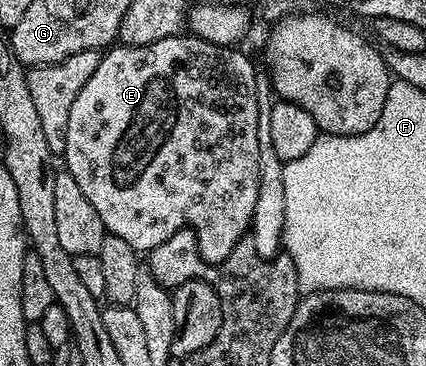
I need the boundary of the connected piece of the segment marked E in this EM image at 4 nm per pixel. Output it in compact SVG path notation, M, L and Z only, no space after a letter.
M180 33L173 37L165 37L165 41L153 41L140 47L115 45L100 58L97 69L81 93L77 93L77 101L73 101L73 109L69 109L69 129L65 133L65 149L61 159L65 161L65 170L81 185L81 193L89 197L89 205L97 209L101 221L108 232L121 241L129 241L136 251L146 253L152 251L161 241L169 241L173 233L188 227L195 233L195 241L199 244L201 257L207 263L224 263L233 253L233 249L248 234L253 209L257 205L257 189L259 188L259 142L257 141L257 93L255 67L234 46L219 47L215 43L206 43L190 33Z

